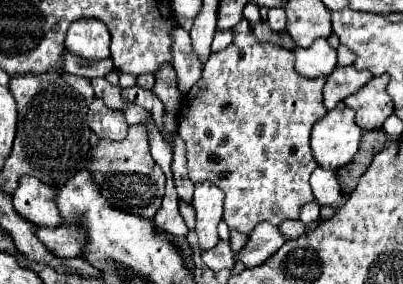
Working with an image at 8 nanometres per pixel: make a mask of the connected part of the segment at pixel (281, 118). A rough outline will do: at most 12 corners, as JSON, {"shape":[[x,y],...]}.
{"shape":[[252,39],[178,115],[192,183],[250,235],[312,201],[326,77]]}

